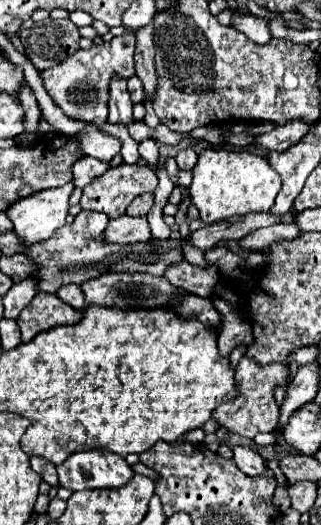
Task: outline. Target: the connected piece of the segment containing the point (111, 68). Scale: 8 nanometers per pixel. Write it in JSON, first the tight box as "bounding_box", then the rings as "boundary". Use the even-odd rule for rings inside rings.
{"bounding_box":[41,33,135,125],"boundary":[[[123,33],[119,37],[113,37],[111,41],[103,41],[101,45],[93,45],[87,51],[77,51],[59,65],[45,69],[41,73],[43,87],[47,89],[53,103],[69,117],[87,121],[93,125],[103,125],[107,121],[107,85],[111,83],[111,77],[133,77],[135,75],[135,63],[133,63],[133,51],[135,51],[135,35]]]}

